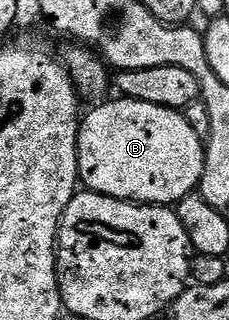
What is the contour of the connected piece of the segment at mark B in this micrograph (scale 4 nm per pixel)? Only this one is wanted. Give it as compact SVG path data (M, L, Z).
M122 97L118 101L106 101L103 105L98 105L90 114L81 118L78 127L78 176L81 184L91 193L99 193L105 197L114 197L117 201L133 201L139 205L164 205L167 207L177 206L180 199L184 199L189 193L195 192L201 186L202 172L206 162L206 150L203 138L192 131L192 126L188 124L185 112L168 107L156 107L156 103L144 103L131 97Z

